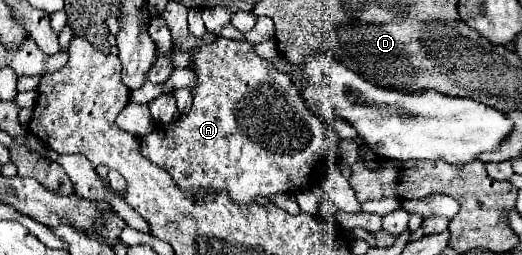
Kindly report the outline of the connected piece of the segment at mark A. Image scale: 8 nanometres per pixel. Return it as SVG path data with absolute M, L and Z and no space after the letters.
M218 38L214 44L208 44L208 46L202 46L196 50L196 62L192 64L192 68L196 70L196 76L198 76L198 86L192 88L192 96L194 96L194 102L192 102L192 110L186 114L186 116L180 116L176 122L172 124L158 124L150 134L146 134L144 138L138 140L138 146L140 146L140 154L144 158L148 158L150 162L154 162L156 166L164 168L172 180L178 184L178 188L186 190L186 192L192 192L194 198L204 198L208 192L222 192L226 190L232 198L234 204L238 206L248 206L248 204L256 204L256 198L262 196L262 198L270 198L278 192L286 192L286 194L296 194L308 186L318 186L324 182L324 178L328 176L330 168L334 166L336 162L336 150L338 150L338 142L340 142L340 136L336 134L336 130L328 124L328 122L322 122L318 120L304 104L302 100L302 94L300 90L294 86L294 82L290 78L286 78L286 74L278 72L266 58L258 56L256 50L254 50L254 44L252 42L246 42L246 40L226 40L226 38Z

